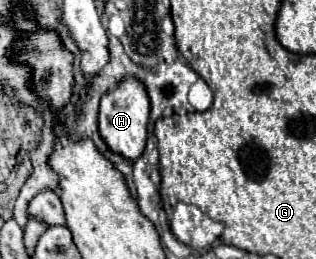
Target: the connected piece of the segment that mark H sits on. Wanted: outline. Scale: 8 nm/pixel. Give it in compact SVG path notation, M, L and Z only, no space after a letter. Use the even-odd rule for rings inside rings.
M126 78L116 86L114 92L104 94L100 100L100 114L98 114L100 136L114 154L120 154L126 160L134 162L142 156L146 146L148 116L150 116L150 100L144 86L134 78Z

